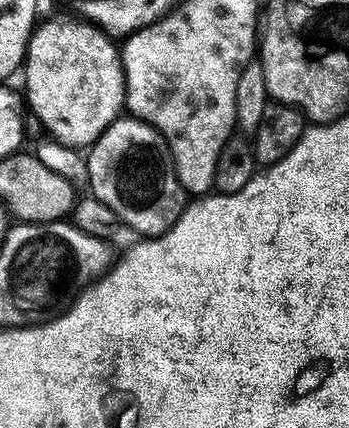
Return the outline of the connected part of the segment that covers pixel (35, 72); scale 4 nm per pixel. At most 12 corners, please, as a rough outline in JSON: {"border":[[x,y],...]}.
{"border":[[49,18],[25,49],[24,97],[65,146],[125,106],[118,43]]}

